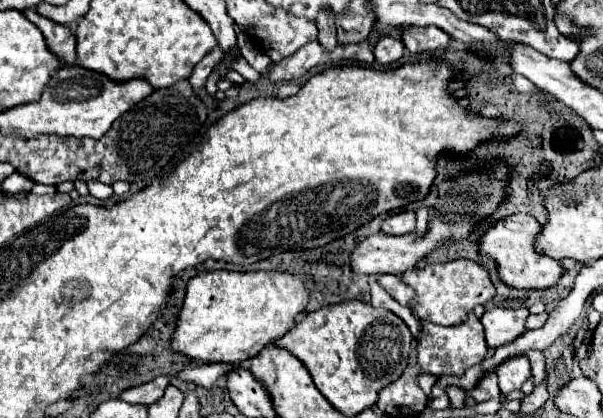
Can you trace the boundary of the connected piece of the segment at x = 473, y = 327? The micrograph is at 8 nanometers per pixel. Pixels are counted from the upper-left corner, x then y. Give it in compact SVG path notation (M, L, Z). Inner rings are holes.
M468 313L468 319L464 323L452 327L440 327L424 321L424 329L418 341L418 365L422 367L424 373L462 377L468 367L484 361L486 349L488 347L484 341L484 329L474 313Z

